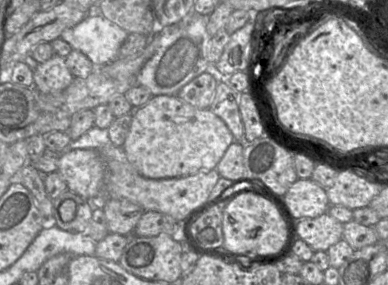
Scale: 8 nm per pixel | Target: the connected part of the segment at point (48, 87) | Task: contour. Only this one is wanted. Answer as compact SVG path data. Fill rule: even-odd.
M54 54L37 66L33 75L33 86L43 94L61 92L71 84L73 78L65 64L65 58Z

